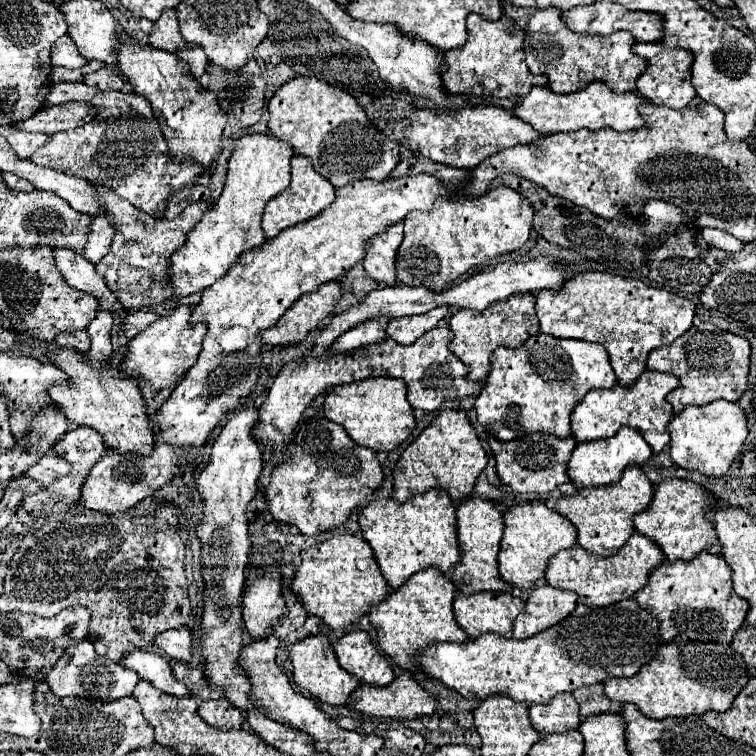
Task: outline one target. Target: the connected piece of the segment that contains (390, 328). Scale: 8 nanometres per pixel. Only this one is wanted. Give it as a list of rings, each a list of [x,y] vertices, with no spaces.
[[[439,306],[427,314],[393,318],[387,324],[387,336],[399,344],[413,344],[413,340],[423,336],[427,330],[435,328],[439,324],[439,320],[443,320],[445,314],[447,314],[447,306]]]

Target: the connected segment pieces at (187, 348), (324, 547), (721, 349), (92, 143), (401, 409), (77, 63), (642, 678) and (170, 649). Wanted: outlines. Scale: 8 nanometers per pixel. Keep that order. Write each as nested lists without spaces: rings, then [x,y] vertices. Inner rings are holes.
[[[181,304],[177,306],[171,316],[161,318],[153,322],[149,328],[139,332],[127,348],[127,354],[123,358],[121,370],[127,376],[141,376],[153,390],[173,390],[177,382],[183,378],[183,374],[197,362],[197,356],[201,352],[201,342],[207,332],[205,324],[189,326],[191,306]]]
[[[339,534],[325,540],[319,546],[311,546],[301,552],[301,566],[291,582],[291,590],[303,600],[309,614],[319,616],[327,626],[345,630],[349,624],[359,622],[371,606],[385,600],[389,586],[379,572],[379,564],[371,546],[355,534]]]
[[[699,322],[669,346],[653,350],[647,358],[647,370],[667,372],[679,378],[679,386],[667,396],[667,402],[673,406],[673,412],[679,414],[689,404],[703,406],[719,398],[727,402],[737,402],[749,388],[749,356],[751,346],[745,338],[725,332],[711,322]]]
[[[61,82],[51,88],[43,104],[51,106],[71,100],[91,102],[97,108],[97,118],[69,132],[53,134],[51,140],[31,156],[35,164],[111,188],[117,196],[129,200],[133,206],[141,208],[153,218],[163,218],[173,192],[191,188],[201,182],[201,164],[193,160],[173,162],[167,140],[159,128],[157,118],[153,116],[153,110],[139,94],[113,90],[101,92],[83,82]]]
[[[367,378],[361,382],[337,386],[327,394],[323,412],[331,422],[343,426],[357,444],[367,446],[373,452],[395,450],[411,436],[417,426],[413,408],[407,402],[405,382],[397,378]]]
[[[65,34],[51,48],[51,64],[53,66],[65,66],[65,68],[81,68],[87,64],[87,60],[79,54],[73,40]]]
[[[675,640],[671,644],[663,644],[655,658],[659,662],[649,662],[641,668],[641,672],[633,678],[613,678],[607,680],[605,694],[621,704],[637,704],[637,708],[647,718],[685,718],[685,716],[701,716],[709,710],[725,712],[731,708],[733,698],[741,692],[741,688],[749,682],[749,674],[745,662],[737,652],[727,644],[713,642],[691,642],[691,640]]]
[[[181,626],[173,630],[165,630],[155,636],[155,644],[171,658],[189,662],[191,660],[191,630]]]

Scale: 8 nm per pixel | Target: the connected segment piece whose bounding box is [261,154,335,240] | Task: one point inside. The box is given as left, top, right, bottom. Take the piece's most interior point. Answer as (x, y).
(308, 194)

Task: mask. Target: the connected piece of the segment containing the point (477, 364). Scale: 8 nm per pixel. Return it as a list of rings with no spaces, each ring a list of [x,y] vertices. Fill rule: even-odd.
[[[513,294],[509,300],[491,304],[485,312],[477,310],[459,310],[451,320],[449,328],[453,330],[455,338],[449,344],[451,352],[467,364],[469,378],[477,382],[485,382],[485,378],[491,372],[491,354],[499,346],[509,346],[509,348],[519,348],[529,336],[539,332],[539,320],[535,316],[535,298],[533,294]]]

